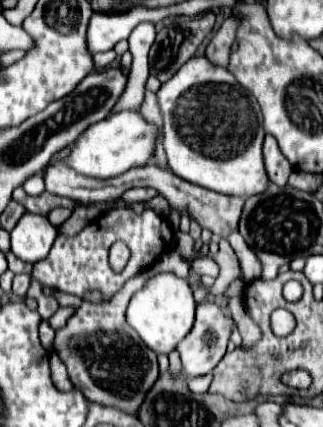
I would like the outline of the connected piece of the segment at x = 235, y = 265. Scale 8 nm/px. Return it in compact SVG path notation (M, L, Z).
M227 240L219 242L219 250L213 256L213 260L219 264L221 272L213 284L213 288L209 290L211 294L223 294L231 282L235 282L239 278L239 260L231 248L231 244Z

